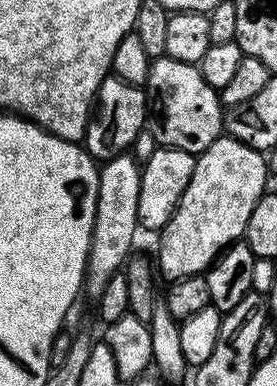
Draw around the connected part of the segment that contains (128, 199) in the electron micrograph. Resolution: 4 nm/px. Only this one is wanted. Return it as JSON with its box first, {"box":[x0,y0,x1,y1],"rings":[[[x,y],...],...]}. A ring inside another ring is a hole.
{"box":[84,152,141,300],"rings":[[[126,152],[104,163],[99,170],[99,192],[95,208],[95,224],[85,261],[84,293],[97,300],[104,290],[110,289],[113,277],[134,253],[133,241],[139,235],[139,184],[141,166],[132,153]]]}

